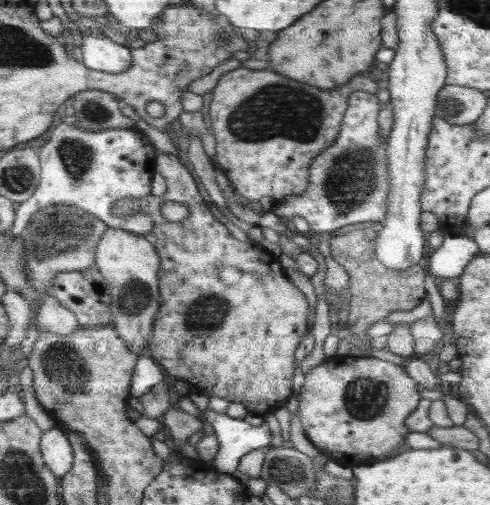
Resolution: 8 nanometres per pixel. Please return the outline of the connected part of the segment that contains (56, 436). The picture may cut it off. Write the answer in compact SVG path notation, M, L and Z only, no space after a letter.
M56 427L43 432L42 436L42 457L46 465L57 476L65 476L73 464L73 449L69 439Z

